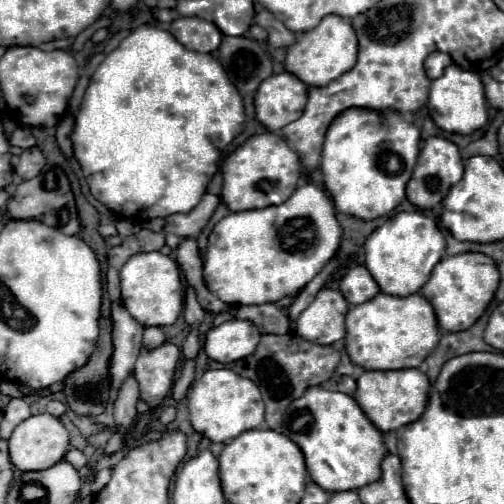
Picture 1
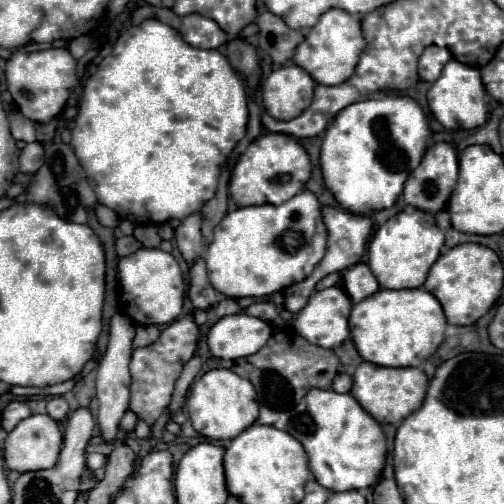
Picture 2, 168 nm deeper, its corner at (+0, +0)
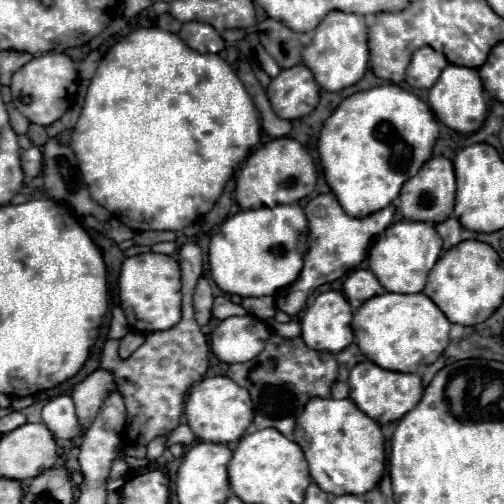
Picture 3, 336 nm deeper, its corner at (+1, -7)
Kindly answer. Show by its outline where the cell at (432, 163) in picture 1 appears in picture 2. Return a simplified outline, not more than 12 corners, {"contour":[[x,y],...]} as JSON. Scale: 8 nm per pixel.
{"contour":[[433,144],[407,180],[403,200],[425,212],[445,208],[459,164],[455,148]]}

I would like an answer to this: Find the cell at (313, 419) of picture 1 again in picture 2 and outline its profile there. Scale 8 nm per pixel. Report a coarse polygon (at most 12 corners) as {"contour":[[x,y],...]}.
{"contour":[[311,388],[287,432],[321,486],[377,484],[385,434],[351,394]]}

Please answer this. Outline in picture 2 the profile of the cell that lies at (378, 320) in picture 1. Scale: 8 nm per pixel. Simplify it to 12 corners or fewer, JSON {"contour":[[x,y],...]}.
{"contour":[[423,288],[379,290],[349,330],[363,360],[419,366],[447,320]]}

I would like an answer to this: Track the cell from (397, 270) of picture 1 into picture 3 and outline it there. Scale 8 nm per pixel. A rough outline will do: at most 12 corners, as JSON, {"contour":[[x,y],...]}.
{"contour":[[398,221],[369,269],[392,293],[418,293],[442,253],[432,223]]}

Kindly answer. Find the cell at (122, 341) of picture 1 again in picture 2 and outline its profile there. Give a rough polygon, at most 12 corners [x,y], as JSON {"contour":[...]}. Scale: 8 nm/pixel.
{"contour":[[113,314],[97,368],[99,424],[113,440],[129,408],[135,326]]}

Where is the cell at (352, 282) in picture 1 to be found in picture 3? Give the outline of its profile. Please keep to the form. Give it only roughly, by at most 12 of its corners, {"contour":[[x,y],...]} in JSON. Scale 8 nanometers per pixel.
{"contour":[[354,269],[344,281],[350,301],[368,301],[386,289],[368,269]]}

